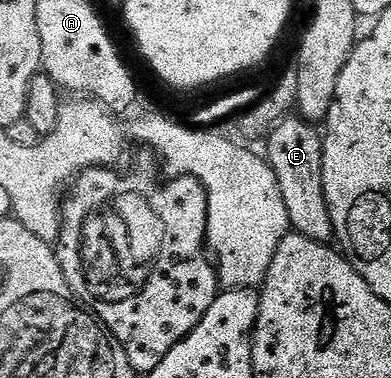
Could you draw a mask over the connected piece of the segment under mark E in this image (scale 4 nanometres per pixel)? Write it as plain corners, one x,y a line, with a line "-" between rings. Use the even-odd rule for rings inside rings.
284,119
265,140
263,155
269,160
269,167
275,173
275,181
279,181
279,193
283,193
283,205
287,205
290,228
298,235
311,237
311,241
332,244
335,239
333,222
323,189
322,132
306,119

